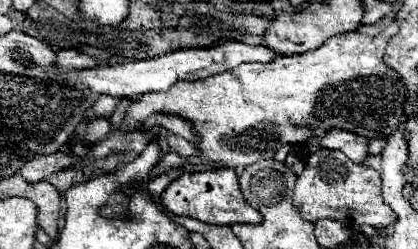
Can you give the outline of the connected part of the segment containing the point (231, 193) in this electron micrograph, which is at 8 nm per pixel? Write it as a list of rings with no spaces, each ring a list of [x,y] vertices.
[[[215,169],[203,173],[185,173],[163,191],[161,203],[175,215],[199,219],[207,225],[235,225],[235,223],[261,223],[263,215],[255,211],[239,191],[239,177],[233,169]]]

